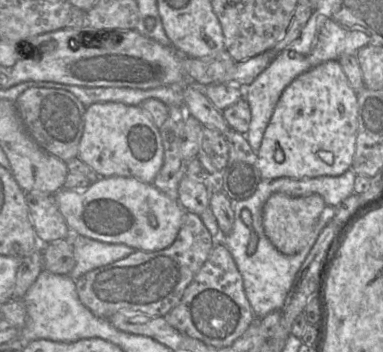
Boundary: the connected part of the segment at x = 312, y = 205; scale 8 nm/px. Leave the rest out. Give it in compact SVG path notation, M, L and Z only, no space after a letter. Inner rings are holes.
M274 193L263 208L263 226L267 238L284 255L298 253L308 242L308 235L313 231L326 203L319 194L291 197L284 193Z

